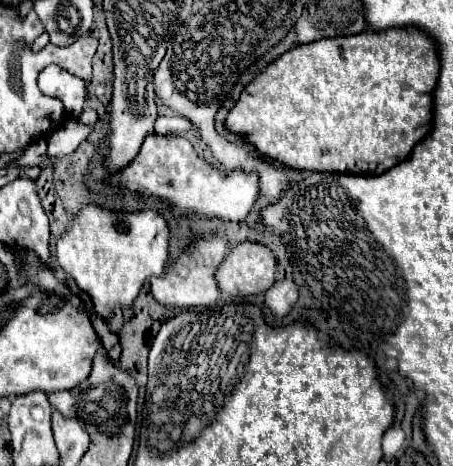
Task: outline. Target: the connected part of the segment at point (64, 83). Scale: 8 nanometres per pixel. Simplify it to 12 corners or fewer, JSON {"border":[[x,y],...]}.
{"border":[[57,65],[39,75],[39,87],[59,97],[69,117],[77,117],[87,99],[81,79]]}

